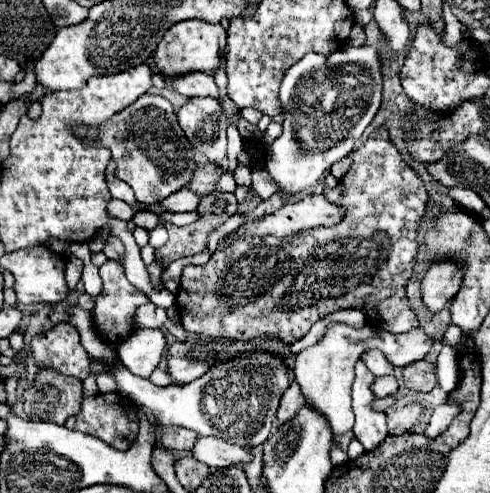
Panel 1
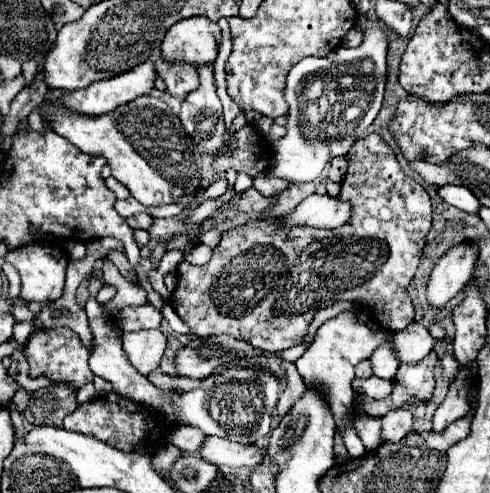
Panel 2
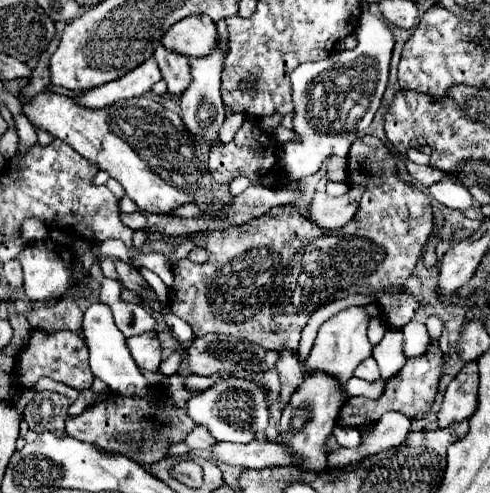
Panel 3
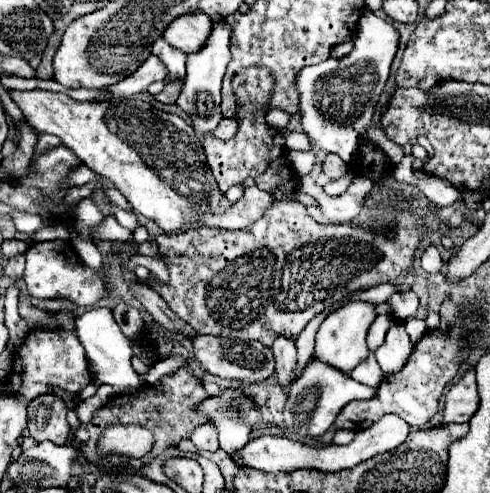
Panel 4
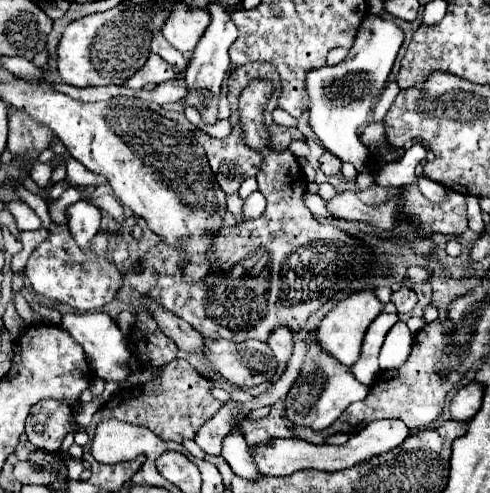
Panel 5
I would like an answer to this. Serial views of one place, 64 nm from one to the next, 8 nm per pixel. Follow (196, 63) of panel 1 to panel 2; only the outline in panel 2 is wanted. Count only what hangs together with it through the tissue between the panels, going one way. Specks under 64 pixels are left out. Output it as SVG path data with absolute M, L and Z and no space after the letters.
M186 18L174 24L162 40L162 56L170 62L188 62L194 66L212 64L220 46L220 28L204 18Z

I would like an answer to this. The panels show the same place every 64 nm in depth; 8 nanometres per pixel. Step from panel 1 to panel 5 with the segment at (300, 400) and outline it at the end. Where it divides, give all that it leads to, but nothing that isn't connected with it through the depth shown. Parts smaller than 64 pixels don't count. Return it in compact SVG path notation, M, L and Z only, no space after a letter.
M276 328L276 332L272 332L272 336L268 338L268 346L272 348L272 352L280 364L286 364L292 356L292 348L294 348L292 338L294 336L292 336L290 328Z

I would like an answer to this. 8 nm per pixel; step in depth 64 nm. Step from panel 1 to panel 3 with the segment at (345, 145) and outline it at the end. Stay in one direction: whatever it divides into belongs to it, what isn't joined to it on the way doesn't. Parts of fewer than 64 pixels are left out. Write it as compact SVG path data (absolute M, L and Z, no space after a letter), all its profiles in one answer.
M366 10L360 16L356 36L358 36L358 46L354 50L332 52L332 56L318 60L318 62L304 62L292 72L292 100L294 100L294 114L296 114L294 132L298 134L300 140L286 142L280 146L282 170L284 170L284 176L290 180L302 180L302 178L312 176L320 168L322 160L328 156L336 154L336 156L346 158L352 142L364 134L364 130L370 126L380 106L382 94L386 90L390 58L392 58L392 50L396 42L394 34L382 18L376 18Z

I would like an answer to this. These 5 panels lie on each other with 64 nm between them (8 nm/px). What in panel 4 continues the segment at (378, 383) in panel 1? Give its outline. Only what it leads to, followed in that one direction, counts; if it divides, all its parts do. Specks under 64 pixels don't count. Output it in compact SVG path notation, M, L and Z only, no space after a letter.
M310 360L302 370L300 378L288 390L288 400L284 406L284 422L300 422L298 434L302 438L316 438L322 436L332 426L336 416L348 402L368 400L374 394L376 388L356 382L354 378L350 378L350 374L336 372L336 368L328 368L328 364L324 364L322 360Z

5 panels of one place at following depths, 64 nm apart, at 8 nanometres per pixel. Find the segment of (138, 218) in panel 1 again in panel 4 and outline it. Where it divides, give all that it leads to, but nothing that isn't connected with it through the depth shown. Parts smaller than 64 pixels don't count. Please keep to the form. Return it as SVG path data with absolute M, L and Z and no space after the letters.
M110 202L110 214L116 216L116 218L120 220L120 224L122 224L124 228L128 228L128 230L134 230L134 228L138 226L138 220L136 220L136 216L134 216L132 212L126 212L126 210L118 208L118 206L112 204L112 202Z

